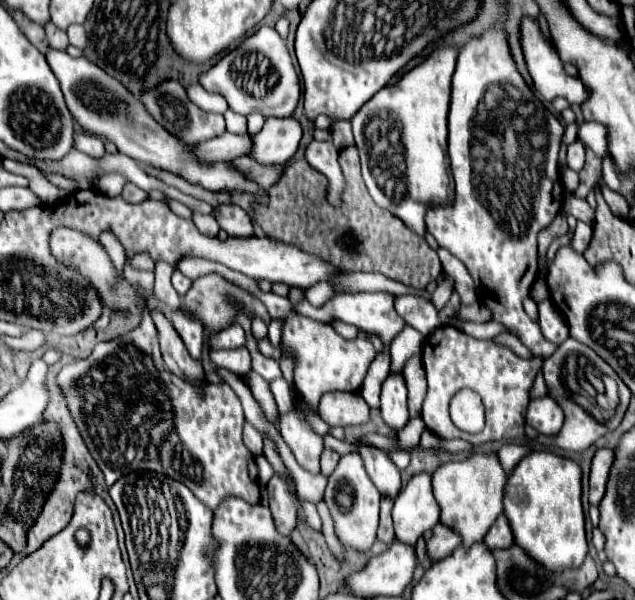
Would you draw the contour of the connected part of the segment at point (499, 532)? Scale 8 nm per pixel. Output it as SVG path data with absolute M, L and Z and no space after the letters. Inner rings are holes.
M500 515L496 519L496 523L490 527L488 535L484 537L484 545L488 549L504 549L504 547L510 547L514 543L512 539L512 531L508 527L508 521L504 515Z

